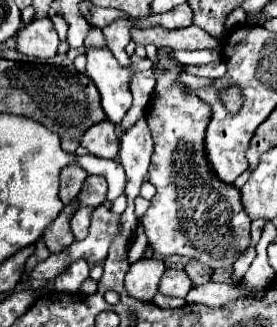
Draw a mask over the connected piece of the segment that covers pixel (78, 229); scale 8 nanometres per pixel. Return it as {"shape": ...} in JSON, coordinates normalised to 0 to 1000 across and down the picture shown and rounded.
{"shape":[[[289,633],[274,645],[274,657],[260,664],[253,688],[260,688],[260,713],[274,731],[303,731],[318,719],[318,688],[325,688],[325,664],[332,664],[332,645],[339,639],[318,639],[318,633]]]}

